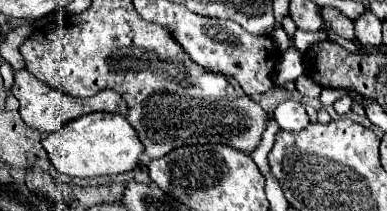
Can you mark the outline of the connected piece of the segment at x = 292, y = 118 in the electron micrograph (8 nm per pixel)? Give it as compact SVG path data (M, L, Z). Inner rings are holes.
M282 101L274 109L274 119L280 129L286 131L300 131L308 127L308 113L300 101Z

